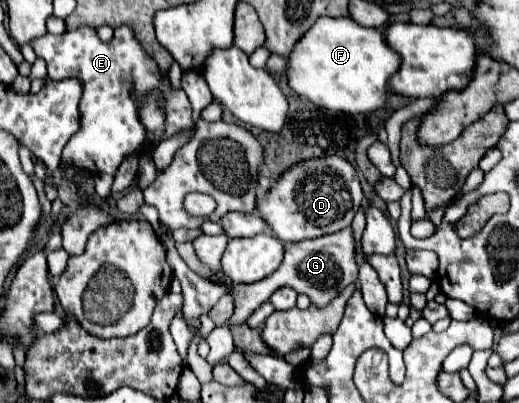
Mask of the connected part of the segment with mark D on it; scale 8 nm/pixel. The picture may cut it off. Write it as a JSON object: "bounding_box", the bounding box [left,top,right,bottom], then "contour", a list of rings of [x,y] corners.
{"bounding_box":[257,157,361,241],"contour":[[[343,157],[309,159],[289,169],[265,199],[257,201],[257,213],[269,223],[281,241],[305,241],[349,227],[361,203],[361,185],[355,169]]]}

